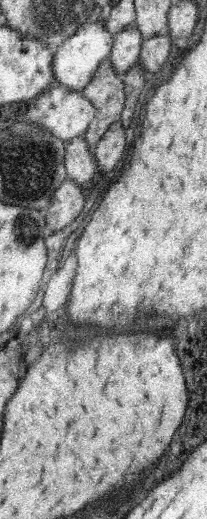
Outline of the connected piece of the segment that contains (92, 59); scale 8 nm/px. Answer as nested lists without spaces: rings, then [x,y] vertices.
[[[96,21],[88,24],[87,28],[80,28],[70,40],[64,41],[55,50],[54,66],[56,84],[63,84],[71,90],[82,91],[94,78],[103,60],[110,58],[114,48],[115,35],[109,32],[107,24]]]

